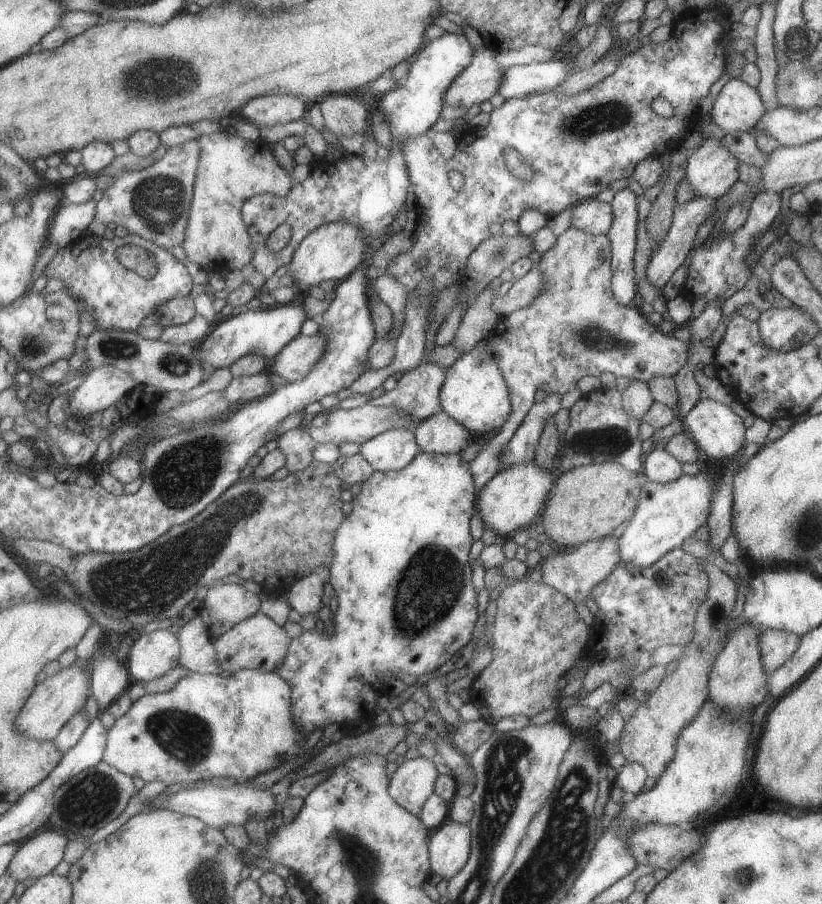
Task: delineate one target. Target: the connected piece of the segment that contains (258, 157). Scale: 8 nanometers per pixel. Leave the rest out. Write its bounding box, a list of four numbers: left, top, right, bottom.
[181,129,294,273]

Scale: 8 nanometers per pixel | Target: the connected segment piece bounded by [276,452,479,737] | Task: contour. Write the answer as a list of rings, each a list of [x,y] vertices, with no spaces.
[[[421,452],[408,466],[401,468],[397,471],[374,471],[370,478],[367,478],[361,484],[361,492],[356,498],[352,501],[353,509],[350,514],[345,516],[345,519],[342,521],[342,524],[338,527],[338,530],[335,534],[335,541],[333,544],[333,549],[335,552],[332,564],[329,566],[330,570],[330,579],[329,582],[332,584],[335,593],[336,600],[334,602],[333,610],[334,610],[334,626],[335,632],[332,636],[328,633],[319,632],[318,630],[305,631],[300,634],[298,637],[291,640],[289,649],[287,650],[287,657],[284,659],[284,662],[281,664],[279,669],[276,671],[284,680],[287,680],[291,686],[291,703],[293,704],[293,717],[295,725],[299,730],[299,733],[306,735],[307,737],[318,727],[324,726],[326,728],[329,724],[339,723],[343,724],[344,727],[348,726],[354,720],[364,721],[366,719],[372,722],[374,716],[376,715],[376,710],[378,707],[375,702],[378,700],[378,697],[373,696],[371,690],[373,687],[378,687],[379,684],[383,684],[383,678],[386,677],[395,677],[393,674],[396,672],[403,671],[408,674],[412,674],[412,676],[422,676],[422,674],[426,674],[426,672],[431,672],[434,674],[438,668],[440,668],[443,664],[446,664],[448,660],[452,657],[456,656],[458,652],[472,640],[472,633],[474,632],[474,626],[476,626],[476,620],[478,620],[478,600],[476,599],[477,595],[476,590],[474,590],[474,585],[472,584],[472,567],[470,567],[470,556],[468,553],[470,552],[470,547],[473,543],[473,538],[471,537],[471,518],[474,513],[475,501],[477,500],[477,490],[475,487],[474,476],[472,476],[472,471],[470,470],[469,462],[466,462],[462,459],[462,456],[459,452],[450,453],[447,455],[443,454],[430,454]]]

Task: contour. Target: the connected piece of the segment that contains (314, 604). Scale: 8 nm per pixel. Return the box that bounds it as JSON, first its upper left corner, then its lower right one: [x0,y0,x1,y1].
[286,567,328,616]

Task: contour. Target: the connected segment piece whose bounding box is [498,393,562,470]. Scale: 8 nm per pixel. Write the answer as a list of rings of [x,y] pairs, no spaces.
[[[552,393],[547,394],[544,401],[533,403],[514,436],[506,443],[505,449],[498,453],[501,459],[500,470],[535,460],[535,452],[540,437],[544,434],[547,420],[556,416],[557,412],[562,409],[561,398],[558,393]]]

